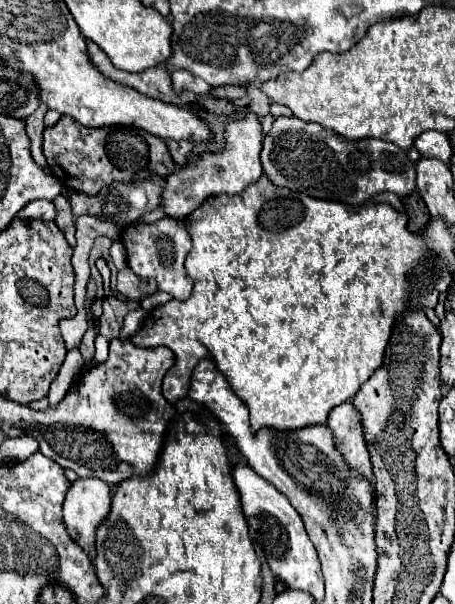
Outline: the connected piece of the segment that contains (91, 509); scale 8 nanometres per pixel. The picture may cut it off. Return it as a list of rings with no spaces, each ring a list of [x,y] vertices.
[[[98,477],[76,479],[64,499],[64,523],[68,533],[82,547],[94,545],[94,531],[108,515],[110,487]]]

